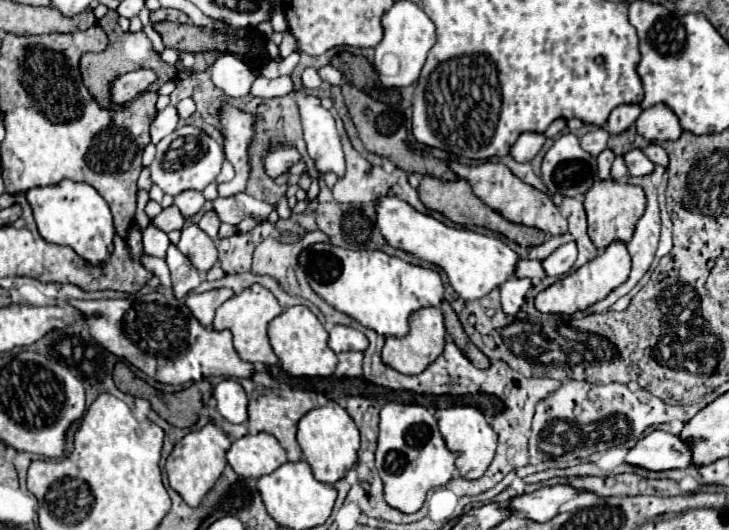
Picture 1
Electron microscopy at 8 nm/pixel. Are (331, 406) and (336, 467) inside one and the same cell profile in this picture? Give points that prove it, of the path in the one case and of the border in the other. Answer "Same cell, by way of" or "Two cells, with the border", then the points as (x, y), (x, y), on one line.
Same cell, by way of (335, 437)

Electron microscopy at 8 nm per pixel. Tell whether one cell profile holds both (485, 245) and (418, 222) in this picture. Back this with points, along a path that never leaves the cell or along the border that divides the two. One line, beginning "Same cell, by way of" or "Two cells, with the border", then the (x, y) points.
Same cell, by way of (452, 236)

